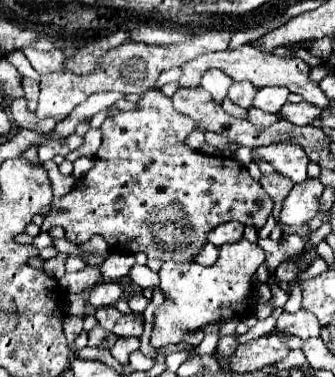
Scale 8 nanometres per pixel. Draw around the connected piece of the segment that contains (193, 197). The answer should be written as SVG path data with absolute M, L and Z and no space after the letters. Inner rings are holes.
M149 89L145 95L141 95L141 99L137 101L137 109L133 111L119 111L117 115L109 115L103 125L101 125L101 131L103 131L103 143L95 155L95 167L75 183L75 189L69 191L67 195L63 195L61 199L53 201L53 209L49 211L49 215L45 217L43 225L41 225L41 231L49 231L49 227L63 227L65 229L65 239L71 241L71 243L85 243L89 241L93 235L101 235L107 245L111 247L111 251L121 251L121 253L139 253L143 251L149 259L159 259L159 261L167 261L167 259L175 259L175 261L193 261L197 257L197 253L201 253L203 245L207 243L207 231L215 229L217 225L221 223L227 223L227 221L239 221L239 223L245 223L245 225L257 225L257 227L263 227L271 209L273 209L273 201L271 197L263 191L263 187L251 179L249 171L245 165L237 163L235 159L231 157L223 157L223 155L205 155L201 151L195 151L191 147L187 147L183 141L187 137L189 131L193 131L195 123L193 119L177 113L173 109L173 103L169 97L165 97L159 89Z

